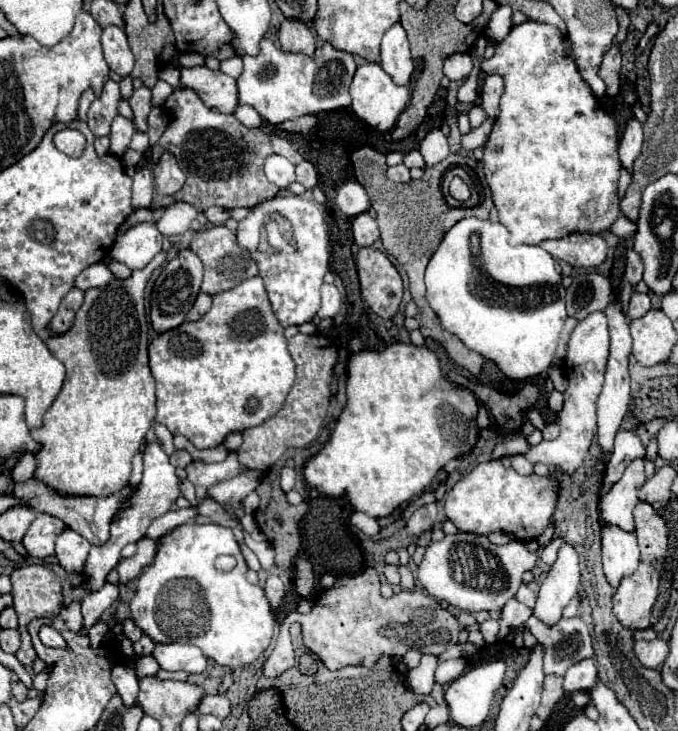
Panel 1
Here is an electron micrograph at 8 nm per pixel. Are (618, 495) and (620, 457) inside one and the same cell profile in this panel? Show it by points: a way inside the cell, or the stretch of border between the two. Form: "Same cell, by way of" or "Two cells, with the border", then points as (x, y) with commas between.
Two cells, with the border (601, 494), (607, 494), (611, 490), (612, 485), (615, 485), (616, 481), (621, 480), (627, 466), (635, 458), (644, 458)

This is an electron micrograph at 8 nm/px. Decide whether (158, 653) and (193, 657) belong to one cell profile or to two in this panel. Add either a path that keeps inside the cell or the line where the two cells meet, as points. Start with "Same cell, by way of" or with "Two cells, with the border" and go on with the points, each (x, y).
Same cell, by way of (175, 656)

